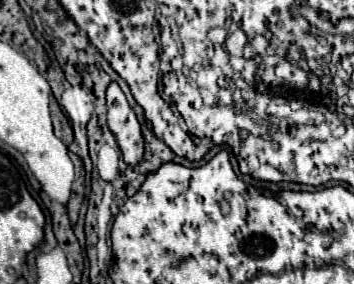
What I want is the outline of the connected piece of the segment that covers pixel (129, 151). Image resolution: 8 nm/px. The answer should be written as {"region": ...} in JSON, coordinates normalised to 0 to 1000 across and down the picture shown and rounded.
{"region":[[[314,289],[302,310],[302,387],[302,444],[342,521],[347,563],[370,585],[393,577],[407,542],[398,444],[331,289]]]}

